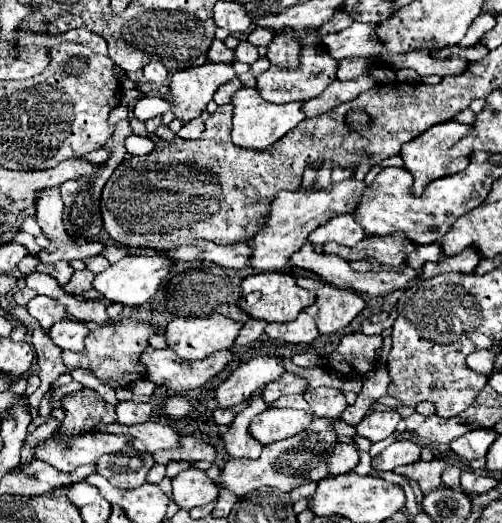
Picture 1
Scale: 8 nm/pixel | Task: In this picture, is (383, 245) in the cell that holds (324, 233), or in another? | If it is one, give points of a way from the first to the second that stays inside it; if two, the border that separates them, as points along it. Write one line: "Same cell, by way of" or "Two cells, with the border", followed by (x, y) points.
Two cells, with the border (321, 247), (327, 242), (336, 242), (346, 247), (353, 247), (361, 242), (366, 235)

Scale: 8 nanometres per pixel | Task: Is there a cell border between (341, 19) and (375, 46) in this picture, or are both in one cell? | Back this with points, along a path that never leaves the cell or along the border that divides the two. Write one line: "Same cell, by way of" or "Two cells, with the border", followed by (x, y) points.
Two cells, with the border (321, 38), (323, 36), (326, 36), (327, 34), (334, 34), (335, 32), (345, 30), (345, 28), (350, 28), (351, 24), (353, 24), (354, 21)

